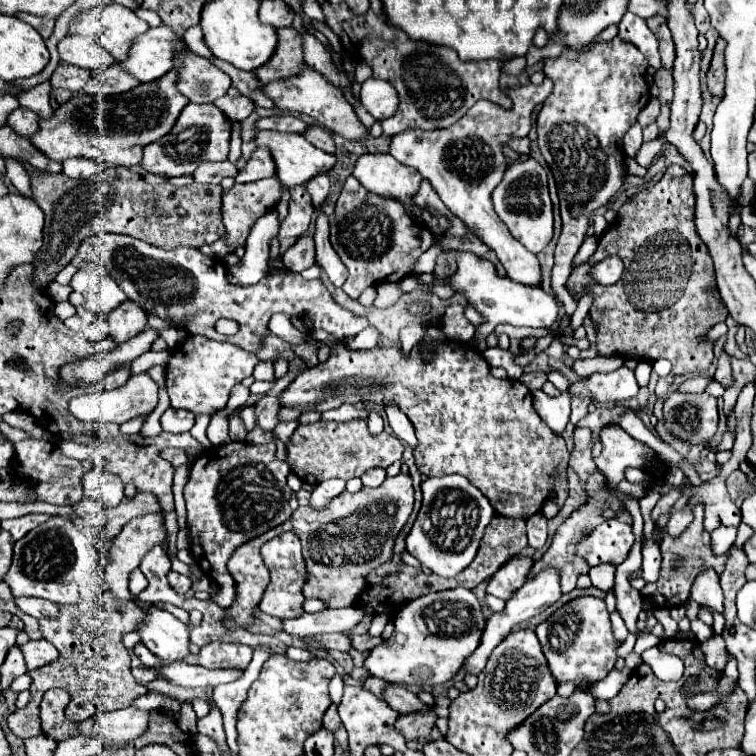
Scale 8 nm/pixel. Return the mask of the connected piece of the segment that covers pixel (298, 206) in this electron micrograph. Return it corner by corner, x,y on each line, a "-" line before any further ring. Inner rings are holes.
297,186
297,188
291,188
291,200
289,200
289,214
287,218
283,220
283,224
279,226
279,234
277,238
283,240
283,238
299,238
301,234
307,232
309,224
311,224
311,218
313,218
313,212
315,212
315,206
313,206
313,200
309,196
309,192
303,188
303,186

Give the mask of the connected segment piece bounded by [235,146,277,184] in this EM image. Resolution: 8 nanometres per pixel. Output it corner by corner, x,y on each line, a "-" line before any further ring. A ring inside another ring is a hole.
259,146
255,148
255,152
251,154
251,158
247,160
245,168
239,170
239,174
235,176
235,182
255,182
255,180
261,180
261,178
269,178
269,176
275,176
277,168
275,168
275,162
273,162
273,156
269,152
267,146

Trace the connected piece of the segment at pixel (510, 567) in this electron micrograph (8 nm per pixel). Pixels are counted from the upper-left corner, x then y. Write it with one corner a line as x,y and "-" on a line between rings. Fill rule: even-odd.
511,558
491,580
487,592
501,600
509,600
525,582
531,572
533,560
531,558

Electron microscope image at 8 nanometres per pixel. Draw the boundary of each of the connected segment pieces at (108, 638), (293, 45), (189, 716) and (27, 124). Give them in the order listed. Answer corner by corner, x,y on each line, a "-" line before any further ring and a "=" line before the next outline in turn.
105,586
101,592
101,602
95,604
95,600
85,600
77,606
61,606
59,618
39,620
43,638
59,650
59,658
29,672
31,702
27,704
27,708
15,710
7,718
9,730
21,740
43,734
39,720
39,702
49,688
63,688
71,694
71,702
67,706
67,718
71,722
83,722
85,718
99,712
127,708
135,698
147,694
147,688
135,682
131,674
129,652
121,642
123,634
135,632
143,620
145,614
141,614
141,610
131,600
115,600
=
293,26
279,28
277,32
281,38
281,42
277,44
277,54
273,54
273,58
261,70
255,70
263,84
297,76
305,66
303,36
=
185,702
185,706
183,706
183,714
181,714
181,718
179,718
179,730
183,730
183,734
197,734
197,726
195,726
195,722
197,722
197,716
195,716
195,712
193,712
193,708
191,708
191,704
189,702
=
19,106
7,118
7,125
17,134
25,137
31,136
39,128
39,117
33,111

